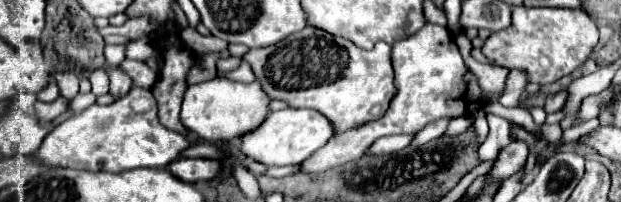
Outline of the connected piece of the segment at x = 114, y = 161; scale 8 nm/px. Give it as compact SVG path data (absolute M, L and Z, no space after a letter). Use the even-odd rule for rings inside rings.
M132 87L127 95L112 105L92 105L86 111L66 119L54 127L40 149L34 153L40 163L52 167L72 167L90 171L120 173L138 167L166 169L184 149L190 147L188 137L160 125L158 107L150 89Z

